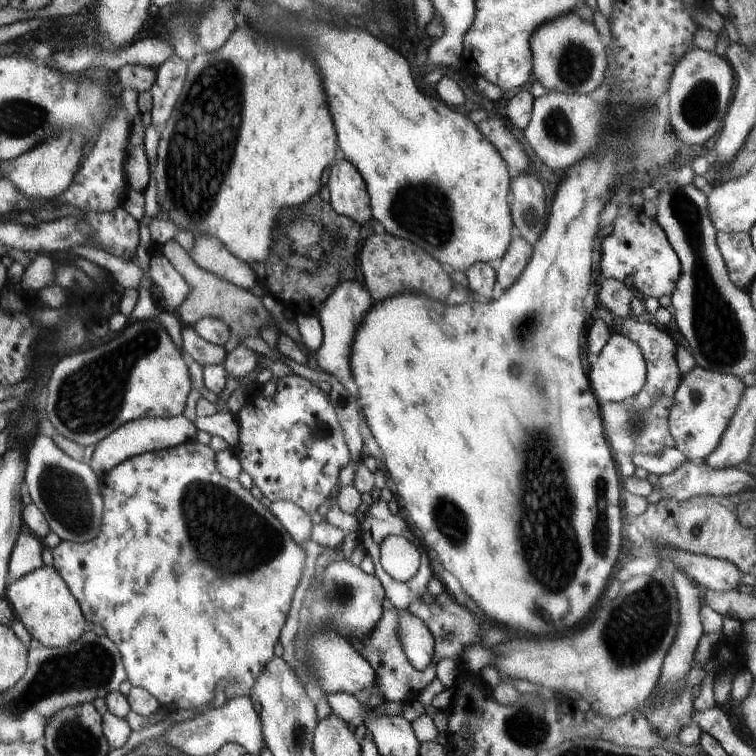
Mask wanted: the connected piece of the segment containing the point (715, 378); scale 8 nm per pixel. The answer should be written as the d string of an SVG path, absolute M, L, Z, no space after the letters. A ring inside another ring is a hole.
M700 365L688 371L688 374L681 374L674 402L669 408L668 426L675 440L675 447L684 453L688 461L702 460L717 447L745 387L744 383L734 375L709 371Z

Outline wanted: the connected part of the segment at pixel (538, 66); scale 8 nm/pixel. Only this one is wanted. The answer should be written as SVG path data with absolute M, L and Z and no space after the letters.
M579 8L570 9L533 30L529 40L532 74L546 90L553 93L590 95L604 82L608 72L605 40L592 22L578 15Z

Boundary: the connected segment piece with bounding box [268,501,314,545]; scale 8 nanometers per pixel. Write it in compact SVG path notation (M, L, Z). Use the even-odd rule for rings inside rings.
M276 501L268 509L273 512L280 524L288 531L294 542L302 545L309 540L310 531L314 525L309 514L302 510L302 507L296 506L290 501Z

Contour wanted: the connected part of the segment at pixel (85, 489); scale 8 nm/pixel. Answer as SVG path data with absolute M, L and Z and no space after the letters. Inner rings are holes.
M37 435L28 448L26 454L26 470L23 482L39 511L45 516L50 530L57 534L62 541L71 543L85 543L94 540L101 531L103 519L103 500L100 494L99 479L90 466L78 462L62 452L56 443L46 435Z

